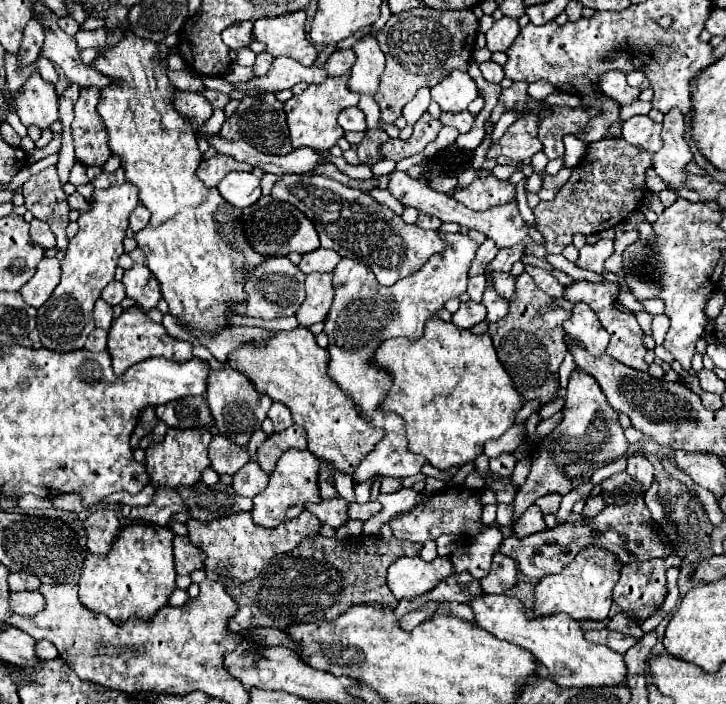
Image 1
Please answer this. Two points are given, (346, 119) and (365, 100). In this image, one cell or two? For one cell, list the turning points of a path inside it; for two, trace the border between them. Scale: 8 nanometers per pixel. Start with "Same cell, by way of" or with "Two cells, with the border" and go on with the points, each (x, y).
Two cells, with the border (357, 107), (363, 110), (363, 112), (365, 113), (367, 129)

